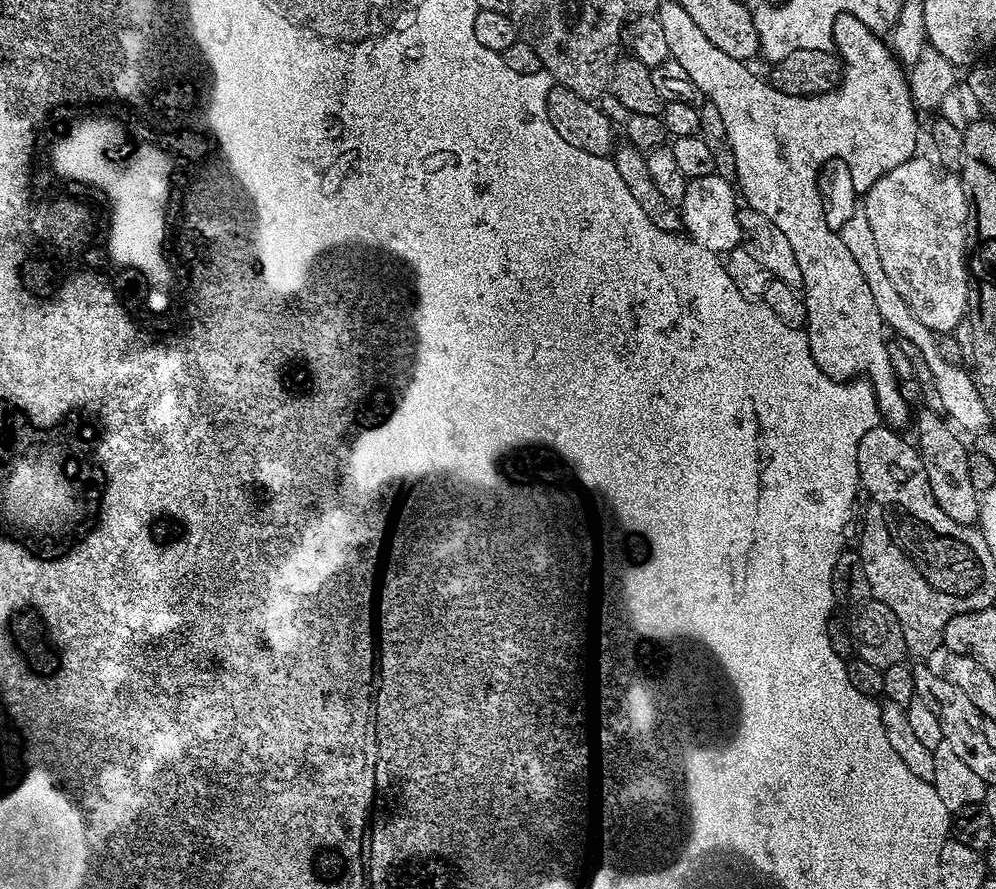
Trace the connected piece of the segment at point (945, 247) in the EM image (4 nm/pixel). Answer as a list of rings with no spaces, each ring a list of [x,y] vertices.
[[[913,158],[902,162],[902,166],[894,166],[894,170],[890,170],[884,176],[878,178],[868,192],[863,193],[862,203],[866,210],[866,222],[870,222],[870,230],[874,233],[874,239],[878,245],[878,255],[882,261],[882,270],[886,270],[886,274],[890,277],[890,282],[894,282],[894,287],[898,289],[898,294],[902,294],[902,298],[906,298],[906,306],[910,306],[910,310],[914,310],[914,314],[918,314],[918,318],[934,333],[957,331],[956,327],[964,320],[964,311],[970,308],[970,300],[968,304],[968,264],[964,261],[964,255],[968,252],[968,236],[970,240],[970,209],[968,199],[962,190],[962,182],[959,175],[953,169],[945,168],[943,164],[935,159],[920,160],[921,158]]]

